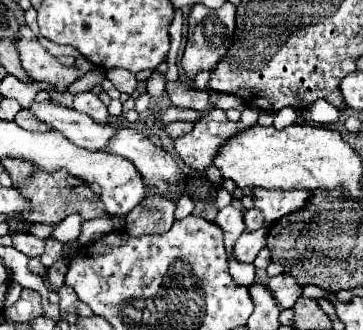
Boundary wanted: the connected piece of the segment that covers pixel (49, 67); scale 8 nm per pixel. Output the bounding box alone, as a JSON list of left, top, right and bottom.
[17,25,97,93]

